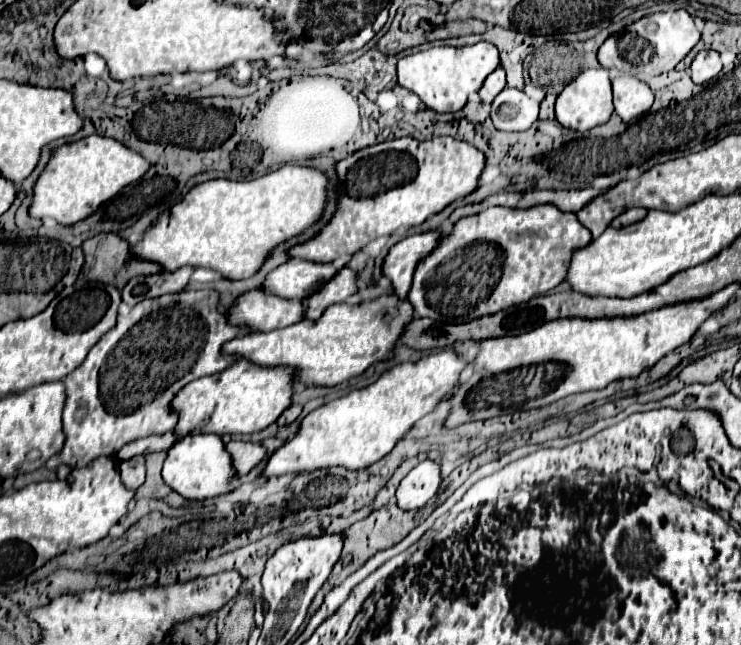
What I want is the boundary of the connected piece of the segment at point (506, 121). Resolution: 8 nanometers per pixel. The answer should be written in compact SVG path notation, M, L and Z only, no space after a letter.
M505 87L491 107L491 119L499 131L527 131L537 117L539 103L513 87Z

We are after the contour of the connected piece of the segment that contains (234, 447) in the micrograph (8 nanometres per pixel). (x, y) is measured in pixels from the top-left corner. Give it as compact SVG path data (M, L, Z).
M229 441L225 445L227 453L233 459L233 467L235 467L235 477L247 475L259 461L263 461L267 457L265 449L259 443L245 443L245 441Z

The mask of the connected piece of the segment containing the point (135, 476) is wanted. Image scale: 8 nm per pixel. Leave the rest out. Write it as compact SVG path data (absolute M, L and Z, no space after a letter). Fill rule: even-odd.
M143 455L133 457L129 461L121 461L119 465L121 481L129 491L137 491L145 483L145 459Z

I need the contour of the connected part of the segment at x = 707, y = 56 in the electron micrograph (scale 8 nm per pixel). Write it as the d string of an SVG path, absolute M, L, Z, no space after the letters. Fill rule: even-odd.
M699 51L691 63L691 79L693 79L693 83L701 85L701 83L717 77L721 67L723 65L719 61L717 51Z

